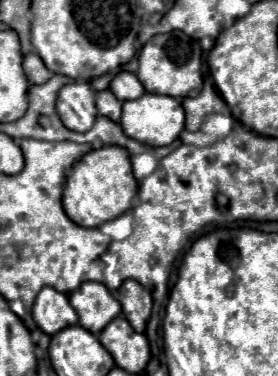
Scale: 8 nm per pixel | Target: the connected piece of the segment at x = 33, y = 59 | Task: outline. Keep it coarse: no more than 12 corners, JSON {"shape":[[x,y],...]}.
{"shape":[[36,52],[24,56],[24,72],[32,84],[44,84],[52,72]]}

